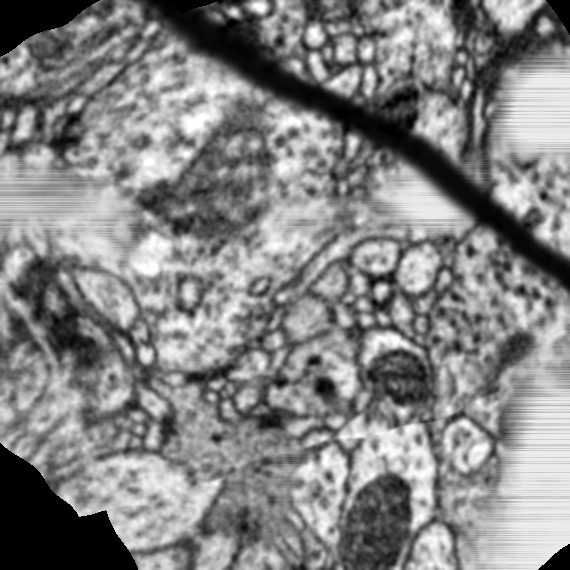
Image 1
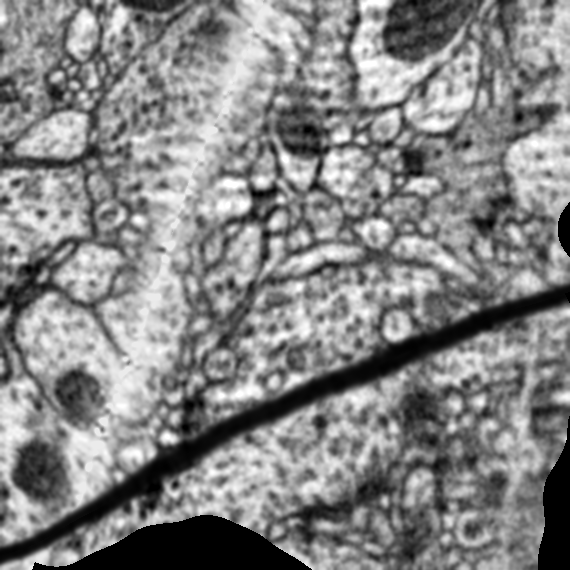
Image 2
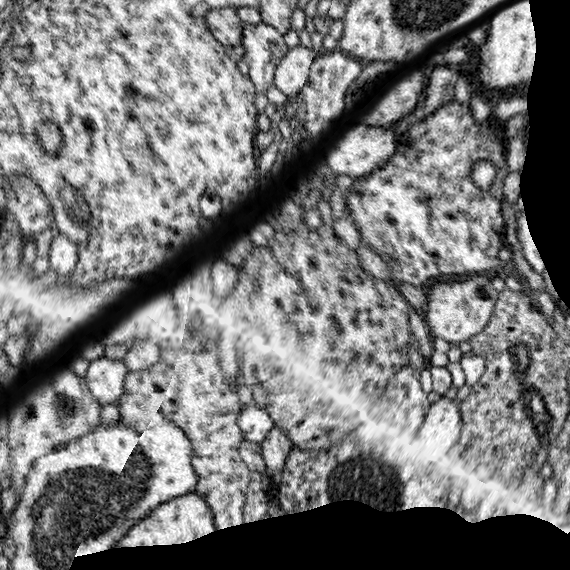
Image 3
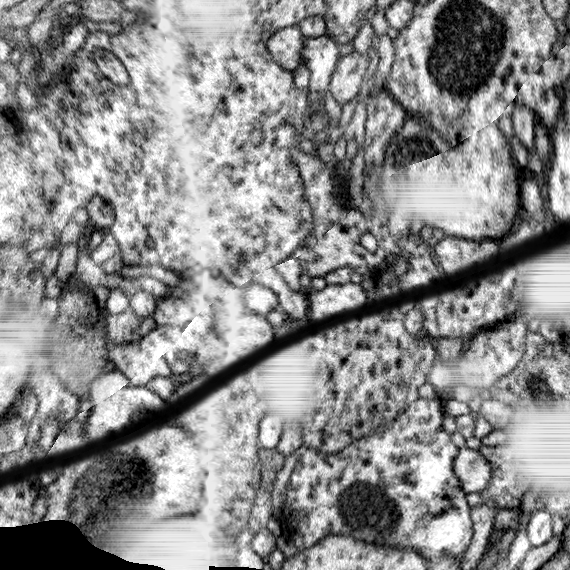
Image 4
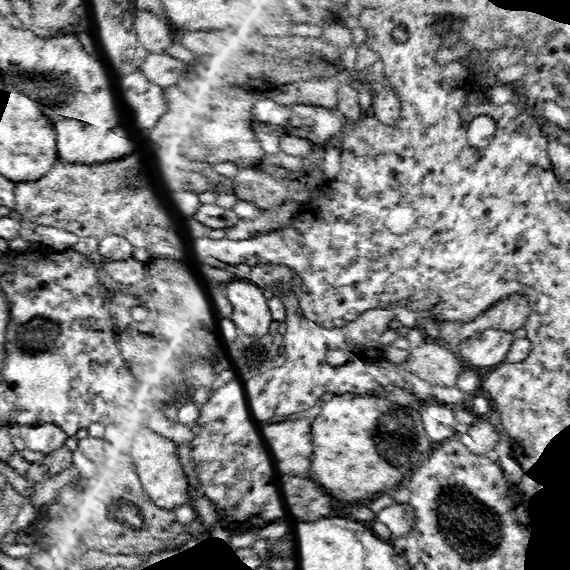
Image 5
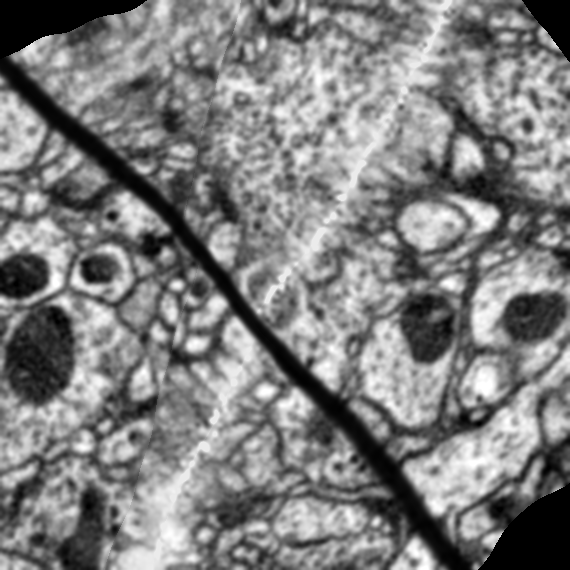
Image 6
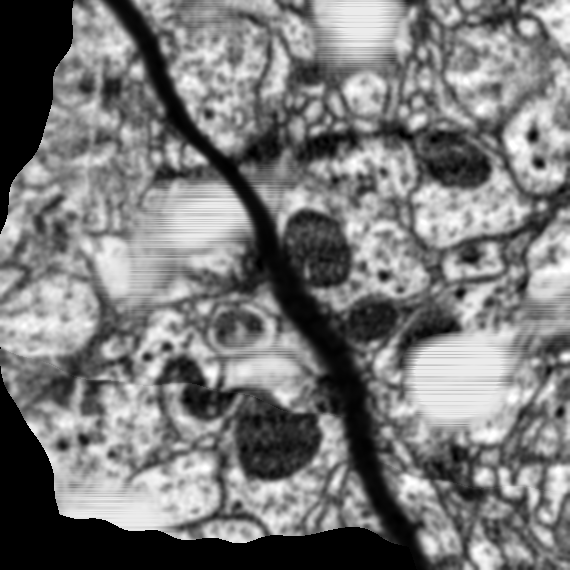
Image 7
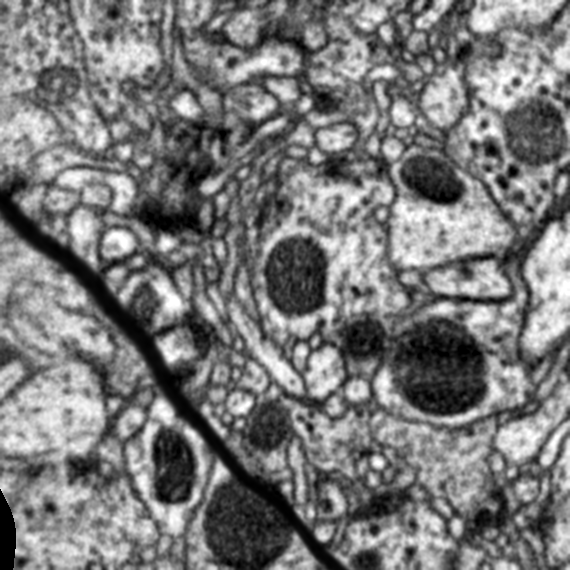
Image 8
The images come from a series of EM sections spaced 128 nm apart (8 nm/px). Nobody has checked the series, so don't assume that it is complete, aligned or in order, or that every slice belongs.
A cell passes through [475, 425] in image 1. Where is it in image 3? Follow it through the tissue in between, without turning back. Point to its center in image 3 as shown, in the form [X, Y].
[256, 422]

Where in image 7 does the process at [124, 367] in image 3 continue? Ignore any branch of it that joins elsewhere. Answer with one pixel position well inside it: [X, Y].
[242, 330]

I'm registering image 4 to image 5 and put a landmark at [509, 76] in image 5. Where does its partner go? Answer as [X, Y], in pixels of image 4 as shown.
[46, 55]

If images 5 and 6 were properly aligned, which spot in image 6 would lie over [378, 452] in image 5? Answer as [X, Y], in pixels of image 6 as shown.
[430, 361]

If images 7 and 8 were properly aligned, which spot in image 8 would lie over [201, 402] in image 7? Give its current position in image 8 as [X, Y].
[173, 487]

